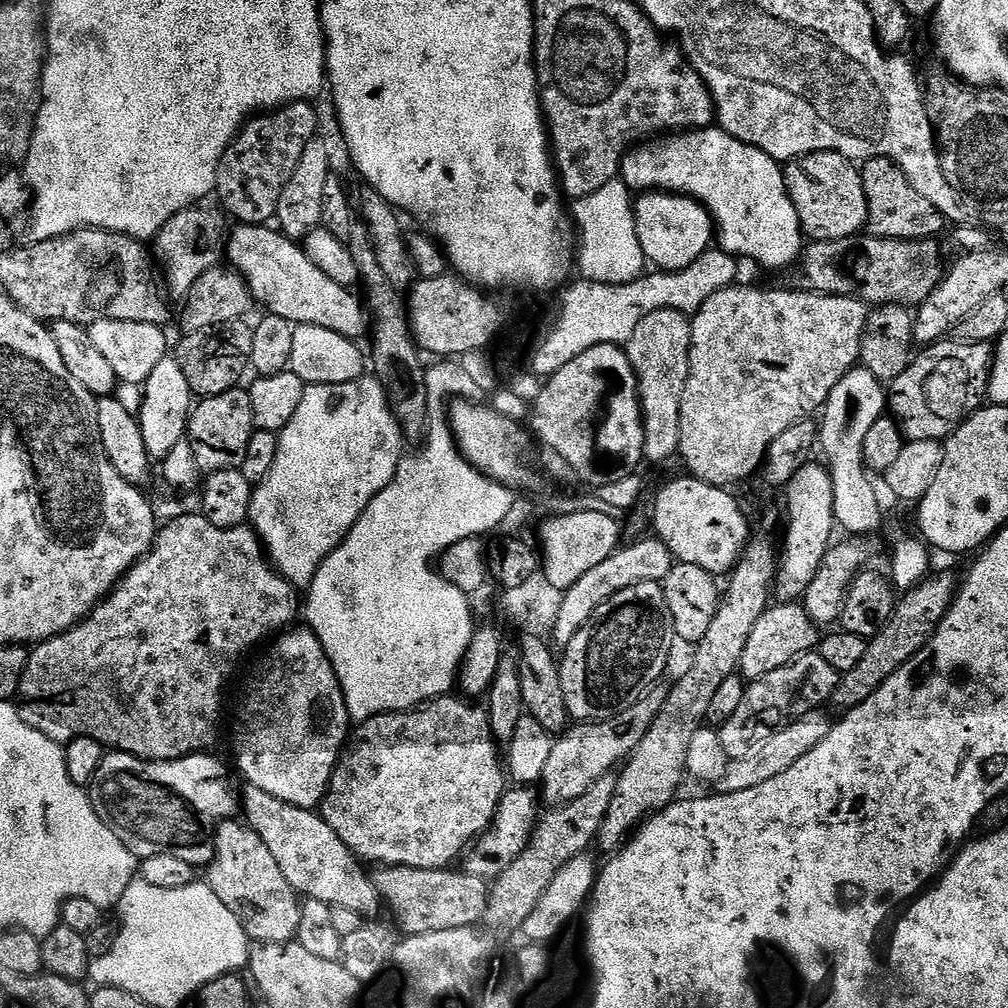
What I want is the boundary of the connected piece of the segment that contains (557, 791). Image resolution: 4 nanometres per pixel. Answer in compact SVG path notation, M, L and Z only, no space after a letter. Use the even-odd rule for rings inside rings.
M657 682L644 693L642 698L638 698L638 702L634 702L632 708L628 708L622 714L599 722L576 722L563 734L557 735L552 741L552 749L544 772L539 778L539 783L544 784L543 803L548 806L559 806L574 802L574 798L582 798L582 794L586 794L586 790L590 790L590 786L594 786L594 782L598 782L598 778L619 769L642 741L642 738L646 738L646 732L654 725L654 720L658 718L659 711L662 710L663 704L668 698L668 691L669 685L667 683Z

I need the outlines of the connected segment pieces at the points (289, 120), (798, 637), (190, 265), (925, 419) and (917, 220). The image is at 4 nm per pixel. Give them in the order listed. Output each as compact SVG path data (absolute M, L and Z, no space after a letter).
M299 100L293 104L285 104L282 108L277 108L271 112L263 114L257 114L240 129L235 140L233 140L231 146L222 154L222 158L218 162L218 170L216 171L216 191L214 193L215 199L220 199L219 207L223 209L229 217L233 216L233 221L241 224L262 224L267 225L269 221L275 217L278 210L278 198L282 198L282 190L286 190L286 182L290 182L290 177L294 175L294 170L298 166L299 160L302 158L302 150L306 150L306 146L310 141L317 139L318 132L316 132L316 112L312 109L313 105L307 100Z
M780 602L775 606L767 607L761 614L746 641L738 671L740 676L745 676L745 681L761 680L766 674L792 663L800 656L809 655L822 639L821 633L816 633L819 632L817 625L813 624L799 603Z
M193 206L174 214L174 218L170 218L170 222L166 222L164 229L154 238L154 260L162 269L162 280L169 297L187 296L190 286L194 286L194 282L198 282L206 270L221 263L226 248L225 217L219 211L211 212L204 207L208 206Z
M945 338L927 345L912 357L910 366L890 382L886 392L886 408L895 420L905 441L945 441L979 412L988 395L988 380L992 376L992 344L966 344L955 338Z
M874 158L863 161L860 177L866 190L867 235L883 240L931 240L939 237L939 232L946 227L944 215L934 210L933 204L922 198L914 186L910 186L910 178L906 178L904 171L893 160Z

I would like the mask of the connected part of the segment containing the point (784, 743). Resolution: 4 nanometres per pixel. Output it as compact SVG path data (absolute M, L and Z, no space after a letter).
M817 710L806 714L801 720L768 735L751 756L731 761L720 780L719 791L723 794L738 794L742 790L754 790L754 786L762 786L765 782L770 782L770 778L778 778L778 774L790 770L790 766L794 766L798 758L806 758L806 754L810 754L810 750L814 750L814 746L818 746L818 742L822 742L826 734L830 734L834 720L826 713L827 711Z

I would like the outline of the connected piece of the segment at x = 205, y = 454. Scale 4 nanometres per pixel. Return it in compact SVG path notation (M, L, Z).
M237 386L217 396L203 397L188 417L186 437L192 444L198 468L211 474L227 468L239 468L242 458L246 458L246 446L250 446L250 438L255 431L257 427L250 410L250 394Z

